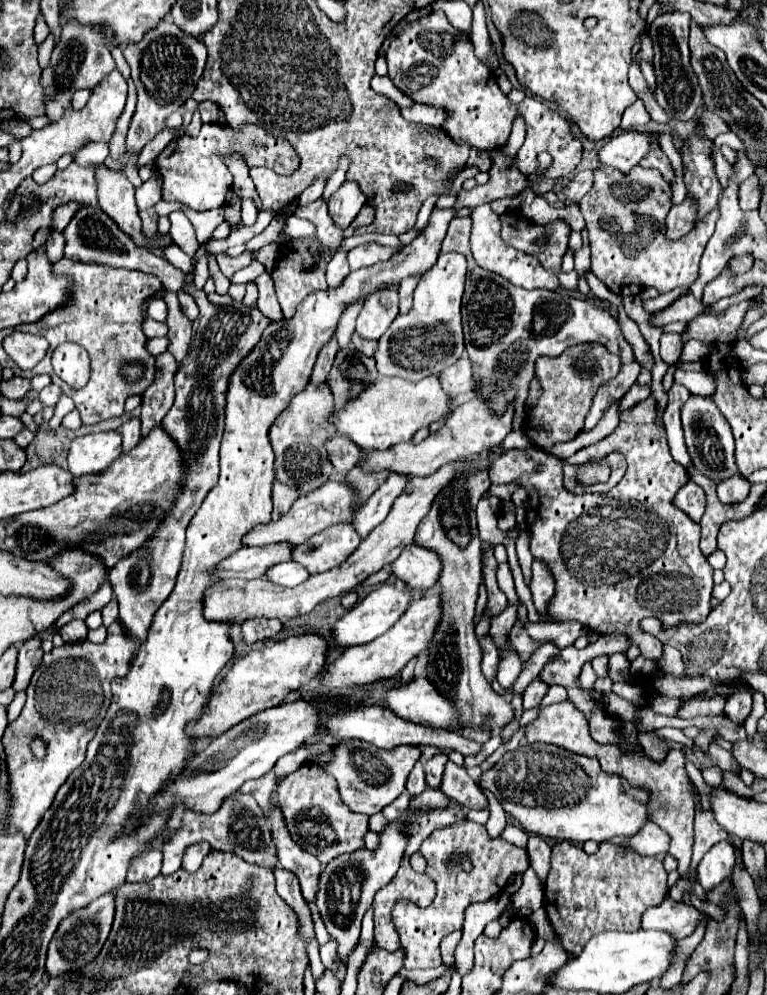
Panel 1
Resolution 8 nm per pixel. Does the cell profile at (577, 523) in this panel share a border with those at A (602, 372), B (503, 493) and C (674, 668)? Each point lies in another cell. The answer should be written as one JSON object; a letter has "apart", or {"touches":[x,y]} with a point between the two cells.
{"A":{"touches":[541,449]},"B":{"touches":[506,484]},"C":{"touches":[661,653]}}

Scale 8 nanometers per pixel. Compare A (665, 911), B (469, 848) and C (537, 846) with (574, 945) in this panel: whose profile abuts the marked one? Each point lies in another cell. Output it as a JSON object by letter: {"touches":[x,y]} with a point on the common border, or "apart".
{"A":{"touches":[648,908]},"B":"apart","C":{"touches":[549,865]}}

